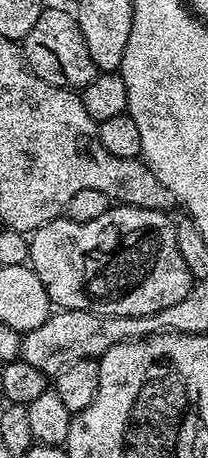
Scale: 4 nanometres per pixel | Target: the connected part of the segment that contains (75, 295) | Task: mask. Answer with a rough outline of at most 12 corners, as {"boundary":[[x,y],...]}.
{"boundary":[[167,213],[31,231],[53,307],[141,318],[192,274]]}

